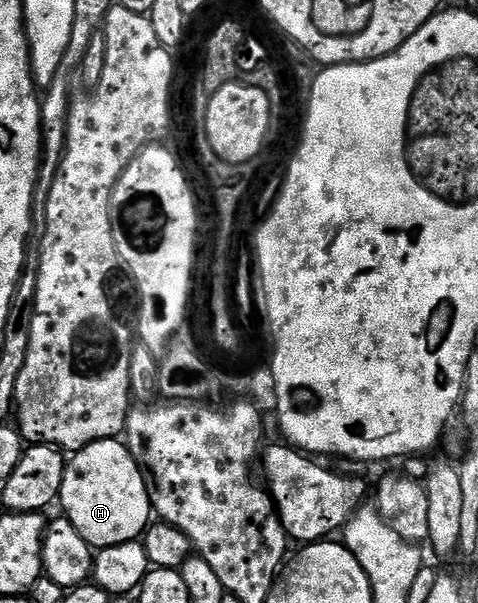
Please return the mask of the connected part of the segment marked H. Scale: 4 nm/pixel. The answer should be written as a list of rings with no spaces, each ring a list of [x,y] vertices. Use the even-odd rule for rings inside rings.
[[[118,438],[92,442],[69,457],[61,504],[65,519],[95,550],[138,540],[152,520],[146,477],[129,447]]]

